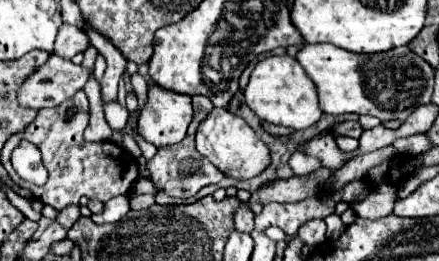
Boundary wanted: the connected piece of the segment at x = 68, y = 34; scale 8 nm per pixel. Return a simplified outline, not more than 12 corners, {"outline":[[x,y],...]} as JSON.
{"outline":[[62,25],[56,55],[72,59],[90,47],[88,33]]}

